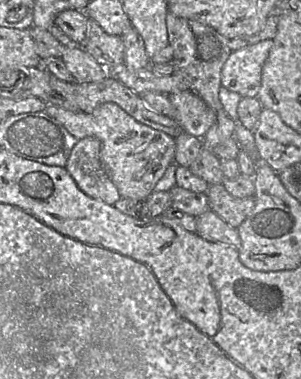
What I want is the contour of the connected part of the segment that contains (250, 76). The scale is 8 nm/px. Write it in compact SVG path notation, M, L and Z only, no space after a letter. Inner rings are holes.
M264 40L232 51L221 71L223 88L238 93L242 98L254 98L261 86L262 68L273 46L273 40Z

